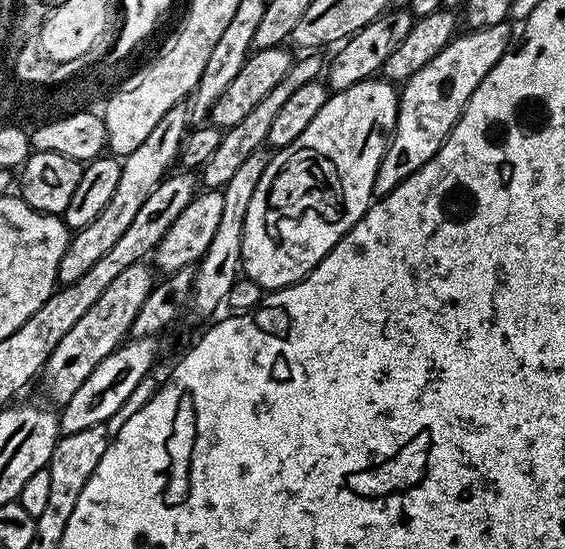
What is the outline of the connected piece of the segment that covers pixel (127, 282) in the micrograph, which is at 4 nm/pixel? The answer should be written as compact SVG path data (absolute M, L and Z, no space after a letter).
M145 262L127 266L127 270L123 270L123 274L119 274L119 278L115 278L115 282L111 282L111 286L103 290L99 302L95 302L95 306L91 306L91 310L87 310L87 314L83 314L83 318L79 318L79 322L75 322L75 326L71 326L67 334L63 334L63 342L59 342L55 350L51 350L51 358L47 358L43 369L43 380L45 376L45 392L54 400L54 405L65 405L71 394L75 394L75 390L79 390L83 382L87 382L91 370L95 370L95 366L99 366L103 358L120 348L130 335L135 314L139 314L143 302L147 302L147 294L155 283L154 273L151 268L149 273L148 267L150 265Z

